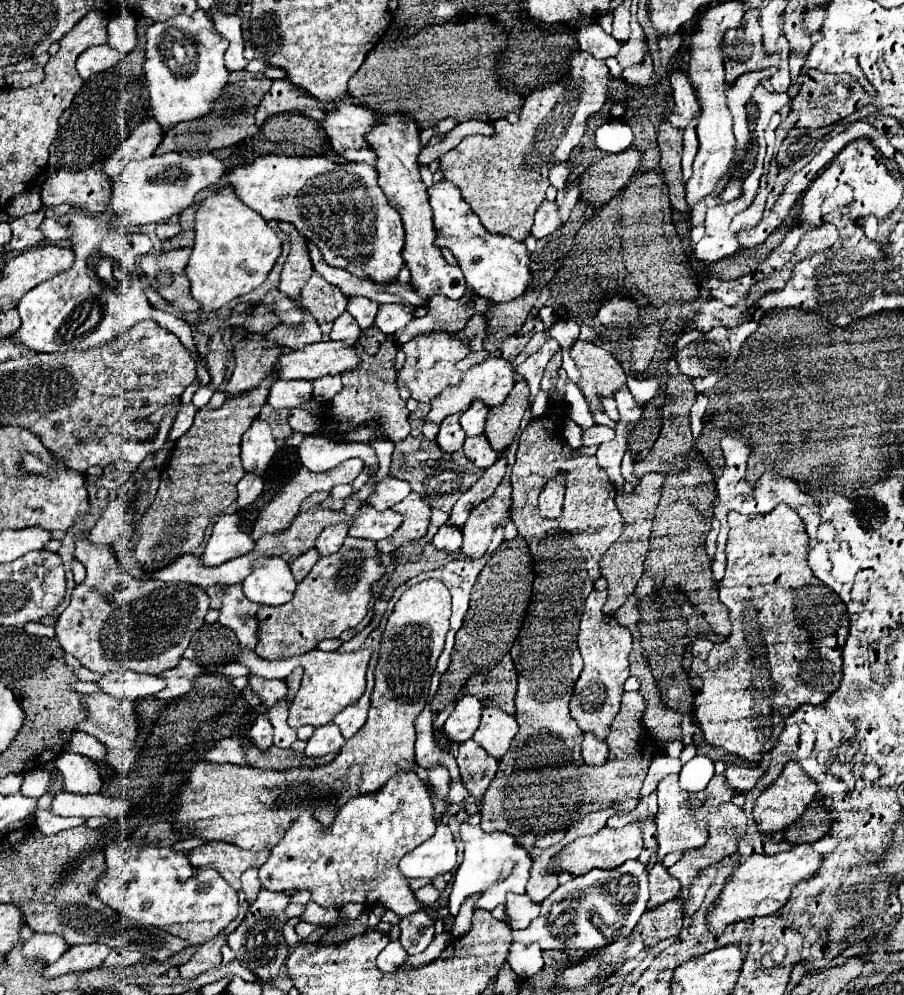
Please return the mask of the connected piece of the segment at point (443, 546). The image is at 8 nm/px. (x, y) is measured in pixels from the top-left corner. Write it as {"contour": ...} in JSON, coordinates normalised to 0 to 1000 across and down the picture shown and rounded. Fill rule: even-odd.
{"contour":[[[490,528],[490,530],[481,536],[481,540],[479,540],[477,546],[479,546],[481,552],[486,552],[486,554],[503,556],[503,554],[510,552],[510,534],[508,534],[506,530]]]}

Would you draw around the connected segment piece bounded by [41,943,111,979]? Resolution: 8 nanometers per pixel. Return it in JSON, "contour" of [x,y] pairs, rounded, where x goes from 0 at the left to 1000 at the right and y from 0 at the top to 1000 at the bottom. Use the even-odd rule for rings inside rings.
{"contour":[[[110,948],[83,950],[83,952],[76,952],[74,958],[70,958],[70,962],[65,962],[65,966],[52,970],[45,976],[45,980],[50,984],[63,984],[79,976],[98,976],[98,974],[110,972],[121,958],[123,958],[123,954],[118,950],[110,950]]]}

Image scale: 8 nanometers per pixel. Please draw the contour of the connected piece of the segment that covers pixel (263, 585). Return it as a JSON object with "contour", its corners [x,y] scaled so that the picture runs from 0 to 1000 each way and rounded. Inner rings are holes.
{"contour":[[[289,560],[278,578],[269,584],[269,596],[275,604],[289,608],[313,608],[324,602],[329,584],[320,566],[311,560]]]}

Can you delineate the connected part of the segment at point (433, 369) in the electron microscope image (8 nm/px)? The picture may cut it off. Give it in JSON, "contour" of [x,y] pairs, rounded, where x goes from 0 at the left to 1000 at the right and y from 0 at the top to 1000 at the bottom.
{"contour":[[[490,333],[459,339],[452,345],[444,347],[444,351],[448,355],[448,365],[439,381],[455,391],[455,399],[459,403],[468,403],[468,405],[477,405],[492,389],[510,383],[510,375],[503,371],[503,365],[521,355],[517,345],[506,343],[499,335],[490,335]]]}

